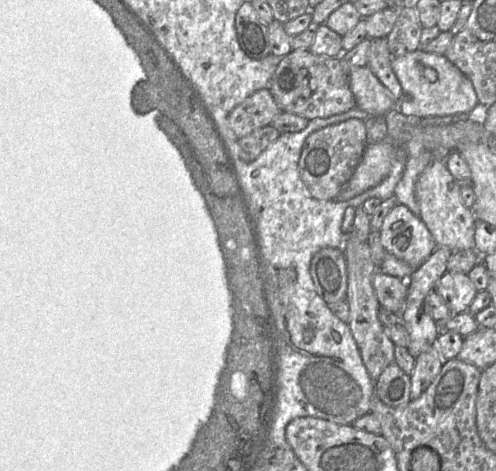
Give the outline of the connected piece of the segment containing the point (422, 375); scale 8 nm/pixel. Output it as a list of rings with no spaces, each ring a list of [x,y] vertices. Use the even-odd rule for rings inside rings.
[[[431,347],[416,357],[411,379],[411,399],[417,399],[440,372],[444,360],[436,347]]]

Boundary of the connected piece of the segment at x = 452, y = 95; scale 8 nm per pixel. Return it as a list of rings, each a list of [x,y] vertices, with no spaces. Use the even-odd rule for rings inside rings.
[[[417,49],[393,58],[392,69],[402,88],[397,109],[410,119],[469,114],[479,103],[470,79],[444,55]]]

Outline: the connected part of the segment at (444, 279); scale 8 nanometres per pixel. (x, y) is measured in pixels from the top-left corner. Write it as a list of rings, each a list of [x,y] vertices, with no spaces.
[[[447,271],[437,282],[435,290],[453,313],[463,313],[474,300],[478,290],[468,274]]]

